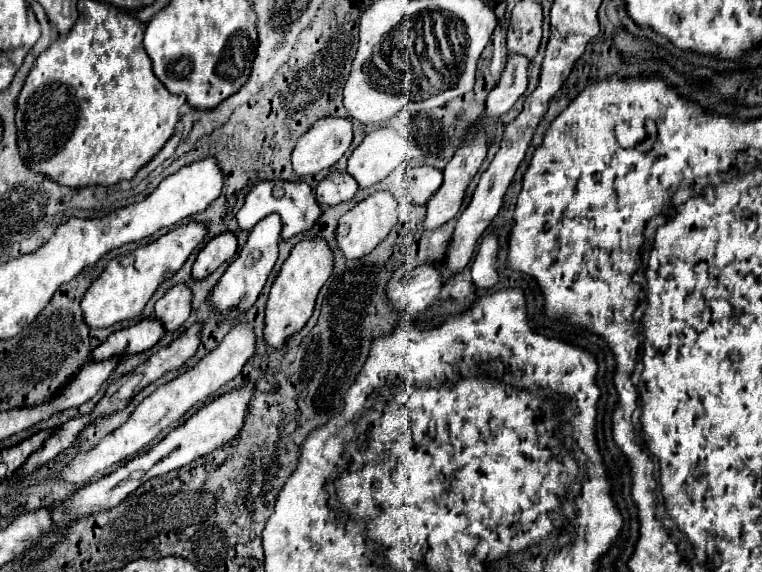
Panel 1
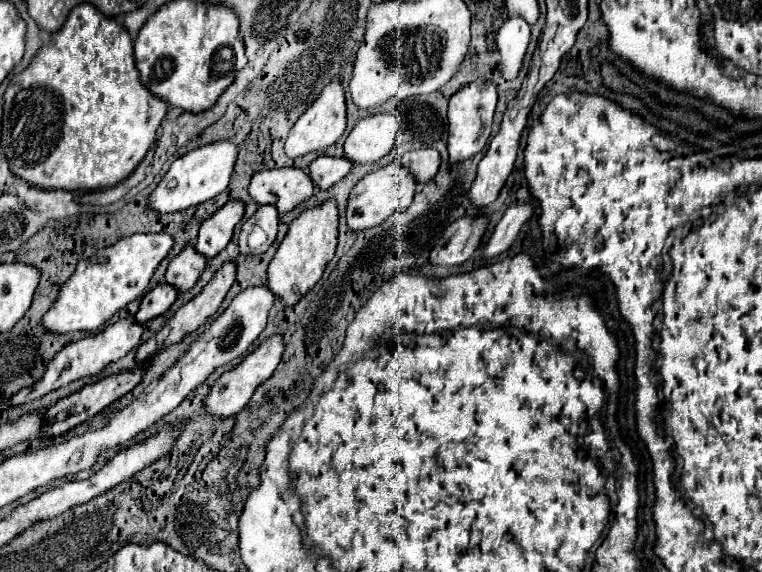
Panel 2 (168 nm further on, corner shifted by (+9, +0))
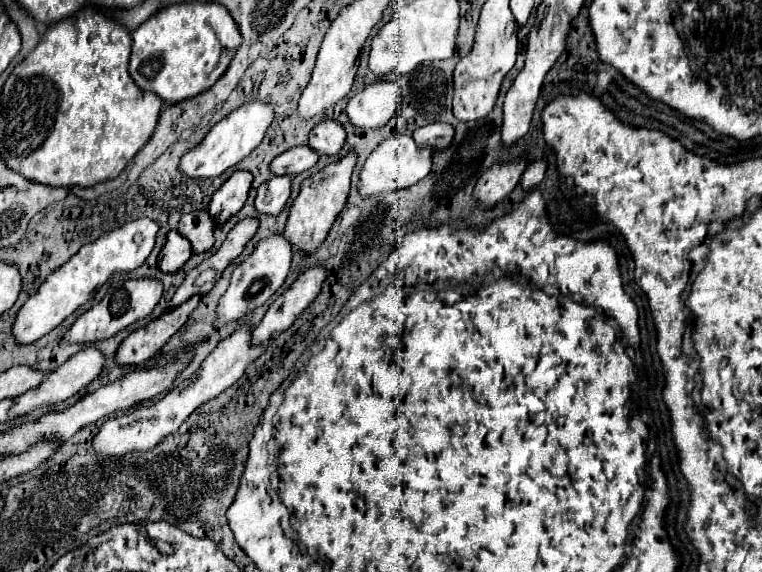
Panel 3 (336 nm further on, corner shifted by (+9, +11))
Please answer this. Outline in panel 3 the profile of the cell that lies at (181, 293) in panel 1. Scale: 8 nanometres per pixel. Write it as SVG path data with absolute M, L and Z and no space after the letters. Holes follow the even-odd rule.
M207 209L185 213L179 221L177 231L191 241L193 253L209 251L215 243L215 223L211 221L211 215L207 213Z

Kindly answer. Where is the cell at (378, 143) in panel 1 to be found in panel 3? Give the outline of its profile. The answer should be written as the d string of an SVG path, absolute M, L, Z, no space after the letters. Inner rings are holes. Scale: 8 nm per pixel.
M383 79L369 83L349 99L347 115L357 127L377 129L393 117L399 103L399 95L401 91L397 81Z

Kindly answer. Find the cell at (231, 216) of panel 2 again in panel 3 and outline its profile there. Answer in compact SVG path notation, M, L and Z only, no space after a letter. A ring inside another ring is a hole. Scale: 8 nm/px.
M235 171L213 195L209 203L209 213L217 225L223 225L231 215L235 215L247 201L253 175L249 171Z

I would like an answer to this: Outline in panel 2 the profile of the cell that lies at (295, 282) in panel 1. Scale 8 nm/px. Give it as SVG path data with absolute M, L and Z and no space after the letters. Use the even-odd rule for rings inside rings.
M325 202L313 210L305 210L291 226L283 238L273 262L267 268L267 288L273 296L293 308L321 278L327 262L333 258L337 246L337 206L335 202Z

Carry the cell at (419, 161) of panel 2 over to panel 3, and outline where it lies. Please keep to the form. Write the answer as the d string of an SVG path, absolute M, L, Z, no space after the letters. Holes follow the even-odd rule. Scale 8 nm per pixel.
M429 123L425 127L419 127L413 137L421 145L431 145L433 149L447 149L453 139L453 125L449 123Z

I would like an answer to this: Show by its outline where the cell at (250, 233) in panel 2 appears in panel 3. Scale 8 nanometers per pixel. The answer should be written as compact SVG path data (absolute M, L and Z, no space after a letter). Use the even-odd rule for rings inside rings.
M271 175L265 183L259 185L255 207L259 213L277 215L285 207L289 195L291 195L291 177Z

